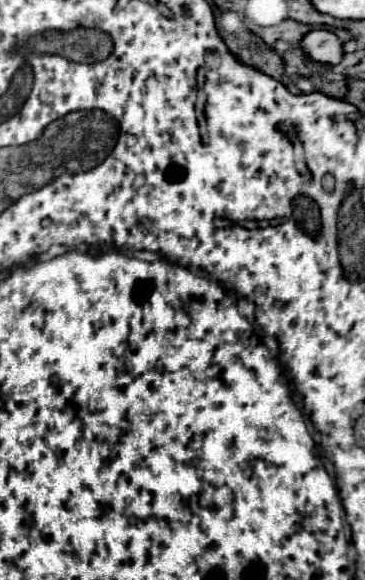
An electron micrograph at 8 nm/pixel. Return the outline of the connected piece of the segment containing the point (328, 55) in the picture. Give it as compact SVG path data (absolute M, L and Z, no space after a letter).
M314 29L302 39L302 49L318 63L336 65L344 57L344 49L340 39L326 29Z

